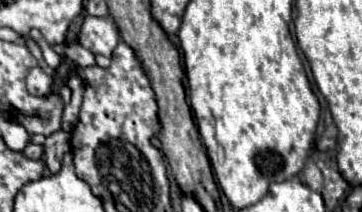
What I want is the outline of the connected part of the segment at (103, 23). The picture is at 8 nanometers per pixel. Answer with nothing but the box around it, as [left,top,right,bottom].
[78,16,120,56]

